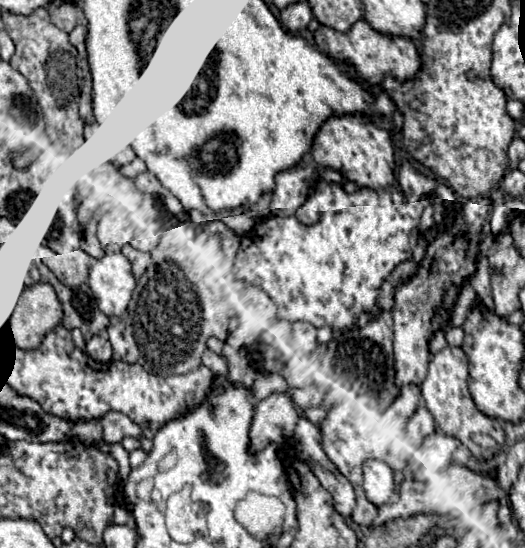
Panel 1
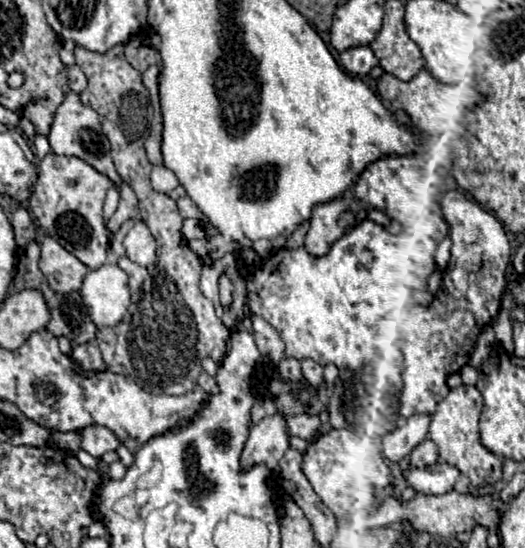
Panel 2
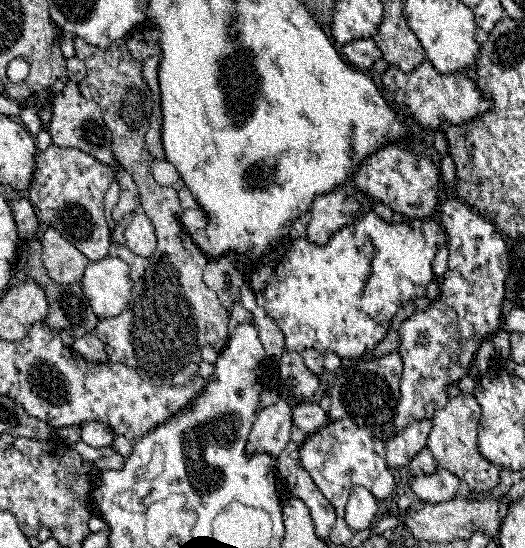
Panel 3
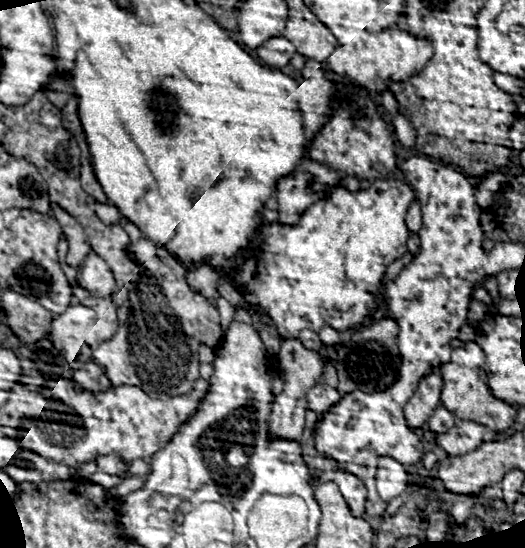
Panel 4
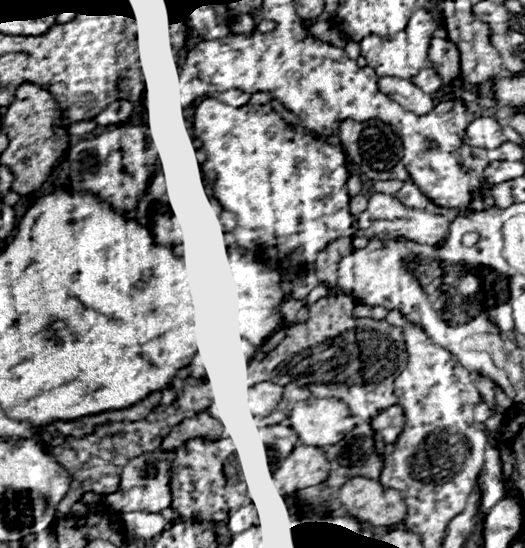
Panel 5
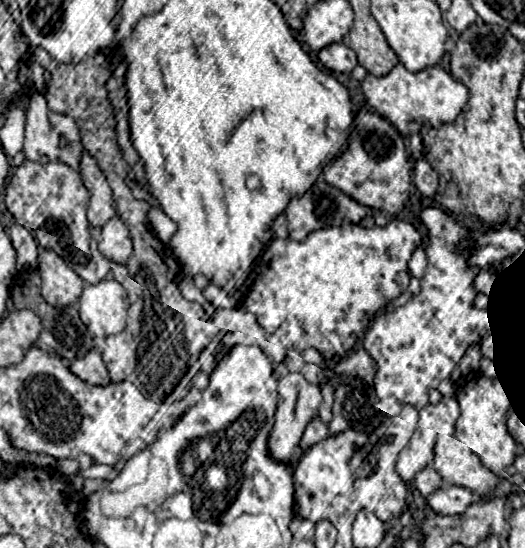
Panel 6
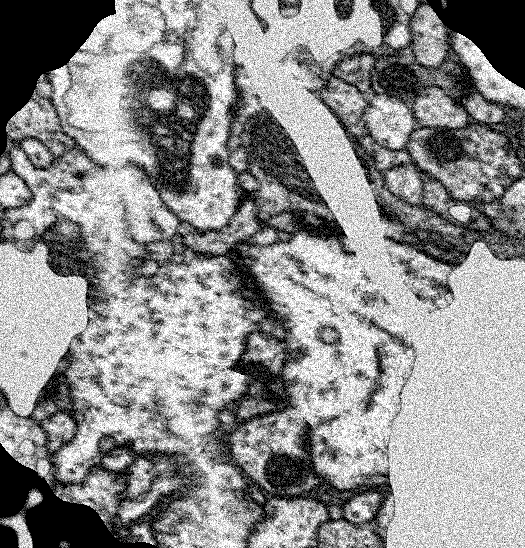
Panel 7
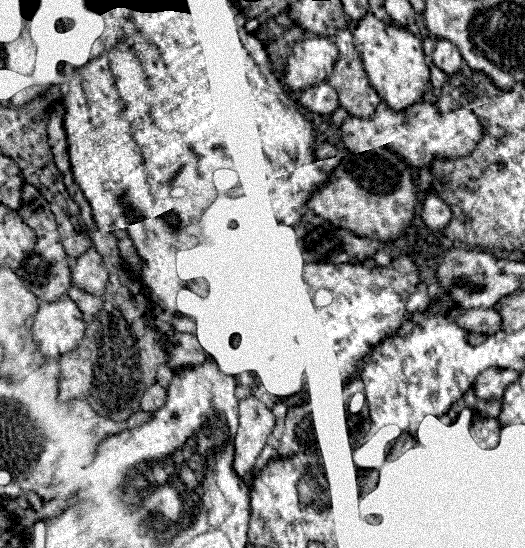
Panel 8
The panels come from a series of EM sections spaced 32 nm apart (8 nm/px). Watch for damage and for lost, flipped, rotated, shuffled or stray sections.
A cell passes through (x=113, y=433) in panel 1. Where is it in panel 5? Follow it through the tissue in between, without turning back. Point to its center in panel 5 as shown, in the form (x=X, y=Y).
(x=481, y=410)

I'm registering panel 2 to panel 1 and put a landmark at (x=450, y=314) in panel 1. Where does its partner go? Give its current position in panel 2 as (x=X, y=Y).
(x=468, y=352)

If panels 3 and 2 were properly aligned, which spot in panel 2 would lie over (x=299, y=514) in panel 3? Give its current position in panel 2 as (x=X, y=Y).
(x=297, y=523)

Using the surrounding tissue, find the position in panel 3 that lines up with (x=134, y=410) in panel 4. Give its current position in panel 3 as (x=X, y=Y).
(x=125, y=389)

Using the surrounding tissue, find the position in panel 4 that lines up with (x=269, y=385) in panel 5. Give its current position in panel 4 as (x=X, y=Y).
(x=109, y=283)

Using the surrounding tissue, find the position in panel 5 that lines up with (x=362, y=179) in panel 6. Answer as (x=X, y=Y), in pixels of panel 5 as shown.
(x=125, y=175)

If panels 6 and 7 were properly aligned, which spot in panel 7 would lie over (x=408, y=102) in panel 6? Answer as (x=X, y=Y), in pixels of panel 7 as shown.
(x=288, y=524)

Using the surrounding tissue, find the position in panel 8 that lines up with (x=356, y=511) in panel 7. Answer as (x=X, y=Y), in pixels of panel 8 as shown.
(x=325, y=100)

